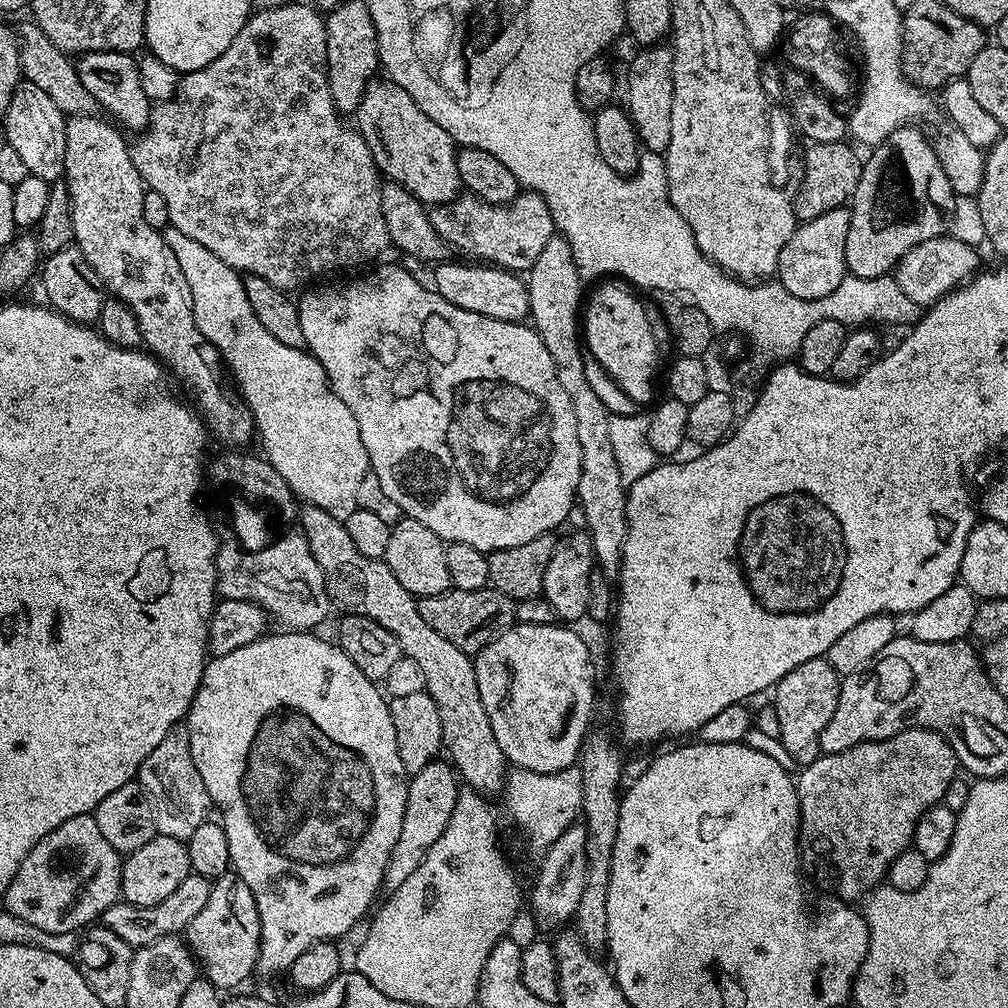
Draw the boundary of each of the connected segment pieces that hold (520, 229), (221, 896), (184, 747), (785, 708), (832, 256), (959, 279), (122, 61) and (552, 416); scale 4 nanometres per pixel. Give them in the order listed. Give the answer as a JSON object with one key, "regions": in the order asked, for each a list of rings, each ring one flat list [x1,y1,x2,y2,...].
{"regions":[[[521,191,508,204,491,204,471,194,461,194,448,204,438,204,427,209,434,230,449,249,465,252,465,257,505,268,507,272,527,273,538,262,538,254,556,232,546,202,537,192]],[[229,872,213,883,210,899,188,927,186,940,203,966,206,979,218,990,226,992,255,973,260,956,260,936,261,920,256,899,240,877]],[[187,727,172,728,170,734,158,742,158,747,146,754,146,762,142,762,138,773,138,782,148,794,159,835,186,842,190,834,194,834,194,830,209,819,208,808,213,807,213,802,206,790,206,782,202,782,202,774,198,774,198,766,194,766]],[[821,658,802,662,802,666,794,666,794,670,790,670,790,674,786,674,777,682,774,689,776,728,780,731,780,744,784,747,785,754,796,763,796,766,813,764,822,754,820,750,822,730,826,730,826,722,830,722,830,718,834,718,834,706,838,706,841,679,840,673,831,668,827,659]],[[847,207,835,208,813,220,805,220,794,230,790,242,782,246,776,276,778,283,790,290,794,298,813,300,826,298,838,290,838,282,846,275,846,234,850,230,851,211]],[[950,234,935,236,914,246,904,257,897,260,894,275,906,298,911,298,921,306,931,306,977,275,981,265,979,266,980,260,976,257,976,252,973,245,958,242]],[[110,50,86,52,75,61,75,65,82,86,86,86,86,90,90,90,97,105,101,109,105,108,103,111,121,129,143,130,147,128,154,104,148,99,146,90,142,90,142,78,138,78,138,60,133,53,111,52]],[[383,264,376,266,381,268,373,267,369,276,345,288,313,287,308,290,313,292,305,291,305,296,298,300,302,334,308,343,307,351,326,370,328,381,332,383,338,398,342,398,350,414,354,414,354,422,358,422,358,430,366,446,371,472,378,476,387,497,398,504,407,519,430,526,430,530,434,530,434,534,438,534,445,542,474,546,474,550,482,550,487,554,506,550,510,546,523,546,525,542,531,542,547,532,555,533,556,527,574,512,577,503,582,446,578,444,574,406,570,406,570,398,566,390,562,390,562,382,558,382,550,350,546,350,536,329,527,323,486,318,482,314,470,314,470,310,458,310,458,306,446,302,446,298,438,295,427,283,419,284,406,269,396,264]]]}

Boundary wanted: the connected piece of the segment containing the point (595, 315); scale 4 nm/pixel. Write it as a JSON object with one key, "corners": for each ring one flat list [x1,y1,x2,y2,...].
{"corners":[[604,284,589,300,587,297,586,307,582,312,582,340,590,356,605,368,606,374,636,404,651,405,658,364,654,337,649,323,646,322,641,298,635,296,635,291,624,288,619,288,616,284]]}

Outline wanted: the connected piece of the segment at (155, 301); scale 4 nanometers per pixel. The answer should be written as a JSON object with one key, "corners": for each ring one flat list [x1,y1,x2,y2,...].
{"corners":[[100,114,67,117,66,162,62,180,68,186,72,203,75,247,80,248,82,254,86,254,86,262,94,266,94,274,102,278,105,289,115,299,130,306,130,310,134,310,143,347,155,356,173,377,176,375,188,387,193,400,191,403,203,417,204,427,209,433,215,439,217,436,222,443,228,444,224,446,248,446,244,444,250,443,251,440,253,443,257,435,256,420,239,391,231,383,224,384,225,369,222,367,220,350,201,334,194,322,190,286,186,286,186,274,182,274,182,266,178,266,174,250,166,246,163,231,154,226,146,226,146,218,142,218,142,198,146,185,134,166,129,141,124,141,123,135,125,136,125,133,115,123,109,122]]}

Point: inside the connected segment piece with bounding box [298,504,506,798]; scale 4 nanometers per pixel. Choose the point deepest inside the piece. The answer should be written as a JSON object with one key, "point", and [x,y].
{"point":[358,585]}

